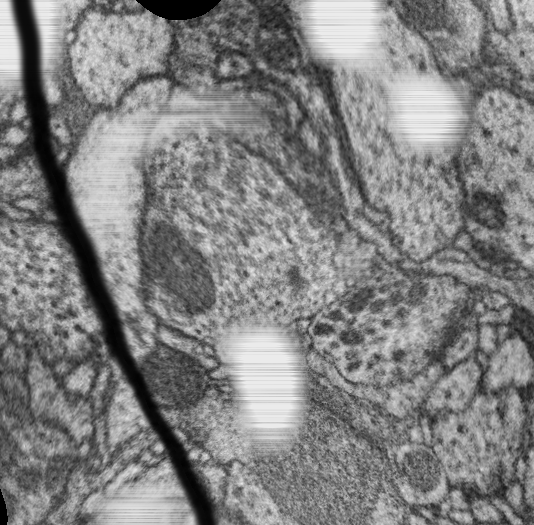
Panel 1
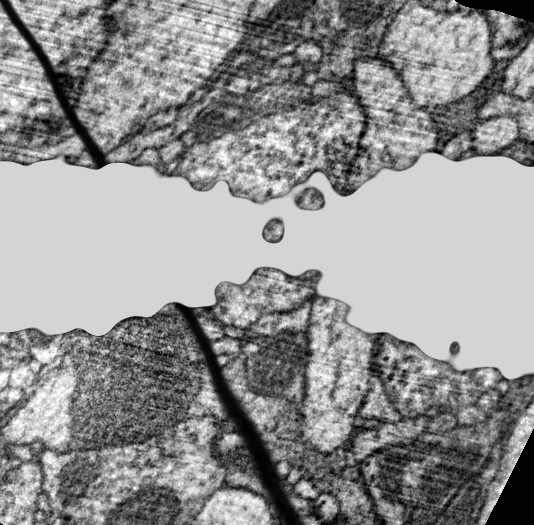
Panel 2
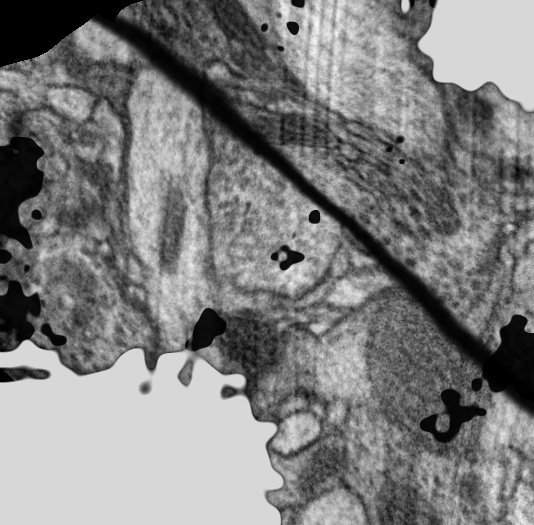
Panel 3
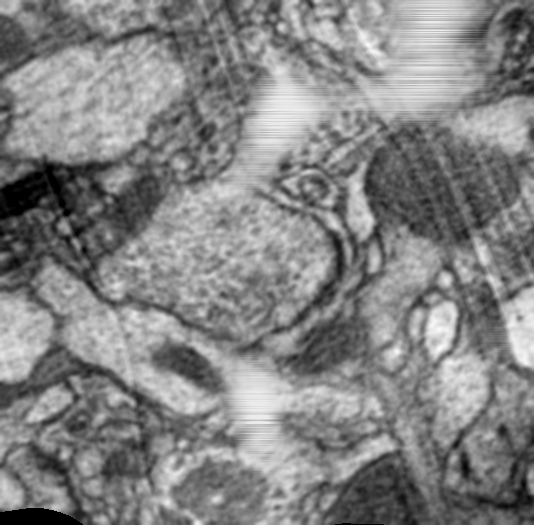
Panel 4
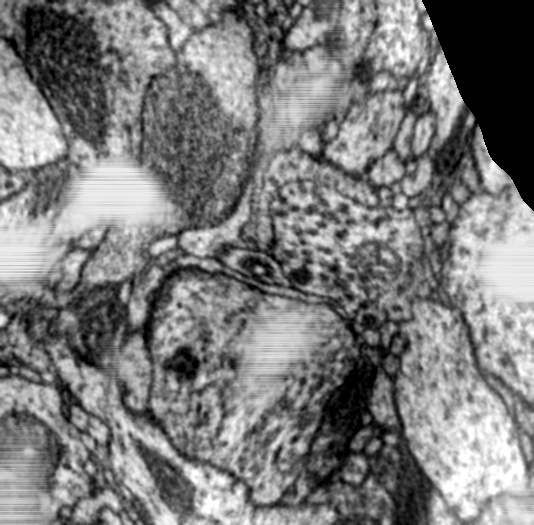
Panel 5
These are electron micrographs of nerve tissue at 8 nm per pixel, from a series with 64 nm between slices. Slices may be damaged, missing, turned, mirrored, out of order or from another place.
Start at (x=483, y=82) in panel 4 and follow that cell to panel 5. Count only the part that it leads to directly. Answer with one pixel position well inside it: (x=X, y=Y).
(x=285, y=76)

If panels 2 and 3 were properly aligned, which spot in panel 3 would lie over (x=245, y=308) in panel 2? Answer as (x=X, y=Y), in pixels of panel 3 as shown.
(x=290, y=278)

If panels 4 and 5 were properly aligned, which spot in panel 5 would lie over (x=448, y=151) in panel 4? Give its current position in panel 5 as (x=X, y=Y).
(x=220, y=120)

